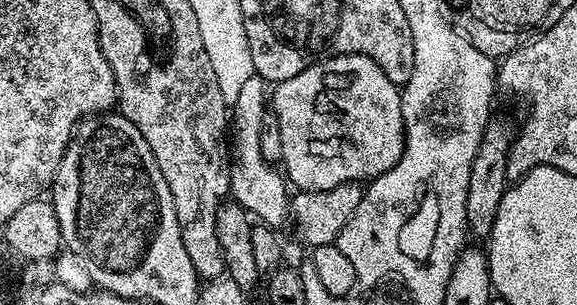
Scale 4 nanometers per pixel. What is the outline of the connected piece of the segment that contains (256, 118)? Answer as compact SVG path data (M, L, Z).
M255 76L244 83L244 89L232 103L232 161L230 163L230 194L261 225L282 228L290 218L291 191L287 179L277 165L265 162L260 152L262 111L268 106L268 86Z

